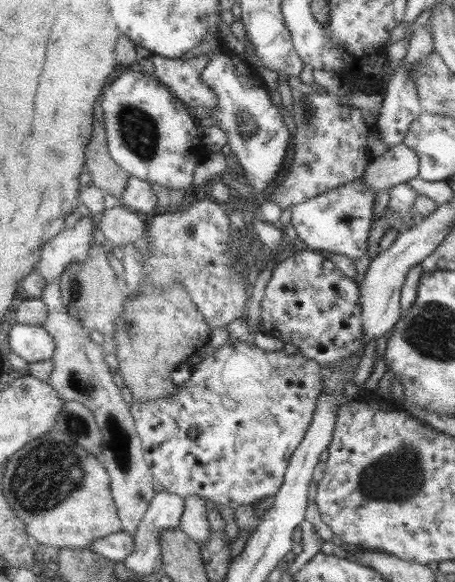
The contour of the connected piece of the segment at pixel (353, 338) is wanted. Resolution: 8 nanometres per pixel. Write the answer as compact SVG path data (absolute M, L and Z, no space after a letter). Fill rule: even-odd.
M300 250L277 261L260 307L262 310L257 331L275 336L286 345L294 345L304 357L324 370L341 367L350 355L358 355L363 347L359 285L346 277L340 266L316 250Z

